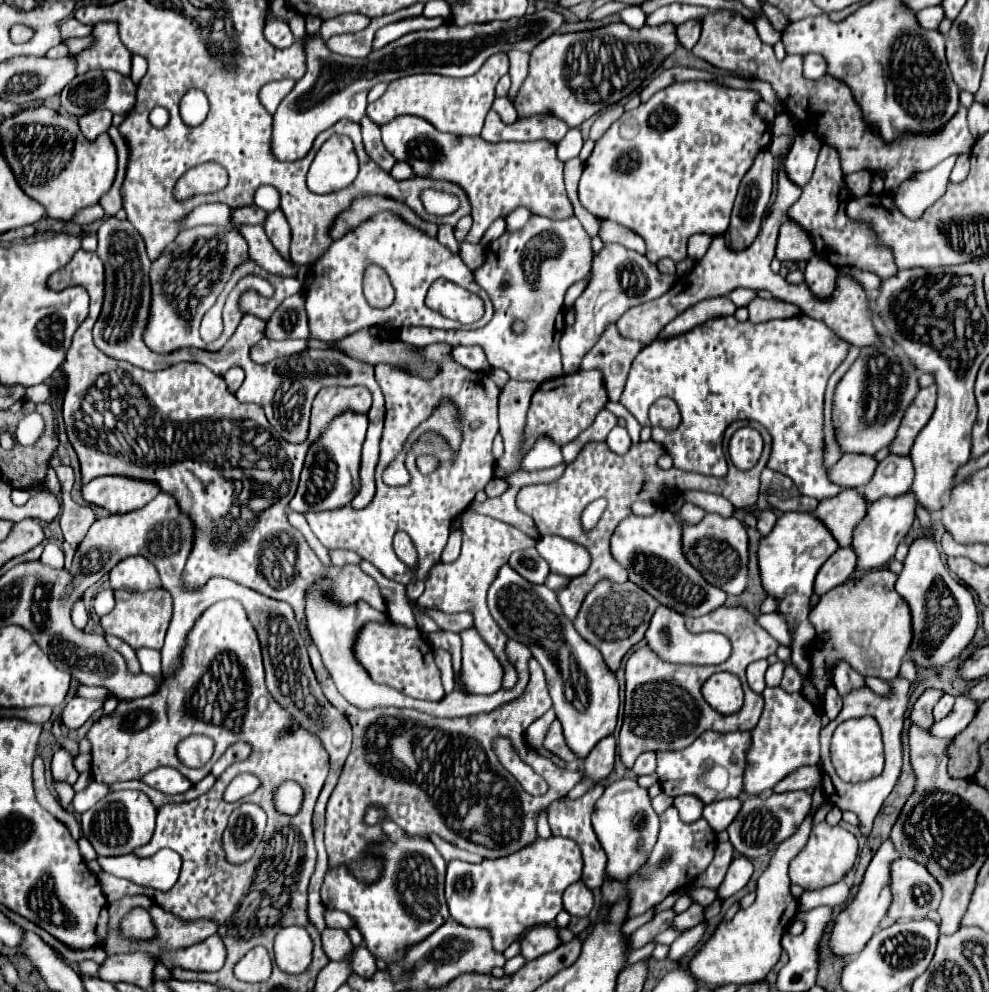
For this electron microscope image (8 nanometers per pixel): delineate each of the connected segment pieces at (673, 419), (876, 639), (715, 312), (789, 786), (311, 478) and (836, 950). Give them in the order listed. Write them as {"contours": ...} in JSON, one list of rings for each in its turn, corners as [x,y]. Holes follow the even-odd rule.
{"contours":[[[[658,398],[650,406],[650,420],[654,420],[654,426],[662,426],[666,430],[678,428],[678,424],[680,424],[678,406],[668,398]]],[[[890,568],[866,572],[862,578],[848,580],[826,592],[812,608],[810,622],[816,626],[818,638],[810,646],[812,672],[802,688],[802,694],[806,694],[812,704],[820,704],[818,698],[824,698],[824,690],[832,682],[832,672],[828,670],[832,670],[838,660],[846,660],[864,676],[892,680],[898,674],[912,642],[912,614],[906,600],[894,590],[896,578]],[[822,632],[830,632],[828,642],[822,642]]],[[[722,296],[722,298],[708,298],[708,300],[702,300],[698,302],[696,306],[688,308],[686,312],[682,312],[678,318],[674,318],[660,334],[658,334],[658,340],[668,340],[672,336],[680,336],[700,324],[704,324],[706,320],[710,318],[716,318],[716,316],[730,316],[734,314],[736,306],[732,304],[730,298]]],[[[802,766],[796,768],[792,774],[782,778],[776,786],[774,792],[790,792],[790,790],[808,790],[814,788],[818,782],[818,768],[816,766]]],[[[344,412],[338,416],[330,428],[322,434],[318,442],[314,442],[308,450],[300,484],[290,500],[288,508],[300,514],[306,512],[326,512],[326,510],[338,510],[352,502],[352,498],[360,490],[360,450],[366,436],[368,418],[364,414]]],[[[886,840],[872,856],[872,860],[864,872],[864,880],[860,882],[852,900],[834,918],[834,926],[832,926],[830,942],[828,942],[834,956],[838,956],[838,958],[856,956],[868,944],[876,926],[886,916],[886,908],[890,906],[890,870],[888,870],[888,866],[890,866],[890,860],[894,860],[894,858],[898,858],[898,852],[894,852],[894,846],[890,844],[890,840]]]]}

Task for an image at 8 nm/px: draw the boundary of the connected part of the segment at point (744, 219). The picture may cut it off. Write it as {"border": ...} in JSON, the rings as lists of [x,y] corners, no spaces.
{"border":[[[764,150],[764,152],[760,152],[760,156],[756,156],[752,168],[748,170],[748,174],[744,176],[744,180],[740,184],[740,190],[738,190],[738,196],[736,196],[736,202],[734,202],[734,210],[732,210],[732,218],[730,218],[730,226],[724,234],[726,246],[730,250],[748,248],[754,242],[754,238],[758,236],[762,218],[764,218],[768,202],[770,202],[772,184],[774,184],[774,156],[768,150]]]}

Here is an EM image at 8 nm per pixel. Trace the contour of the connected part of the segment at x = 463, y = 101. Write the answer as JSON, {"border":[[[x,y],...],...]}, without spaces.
{"border":[[[494,54],[482,64],[482,68],[474,76],[464,78],[450,78],[438,76],[438,74],[404,76],[400,80],[390,82],[388,90],[378,100],[368,104],[366,114],[378,126],[394,120],[396,116],[410,114],[410,116],[428,120],[440,132],[450,132],[458,136],[474,136],[474,134],[480,134],[484,118],[496,97],[496,84],[500,76],[504,76],[506,72],[508,72],[506,54]]]}

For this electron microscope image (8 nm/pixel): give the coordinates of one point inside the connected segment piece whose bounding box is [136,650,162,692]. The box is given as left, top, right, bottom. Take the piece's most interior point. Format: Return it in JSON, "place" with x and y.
{"place":[150,661]}

